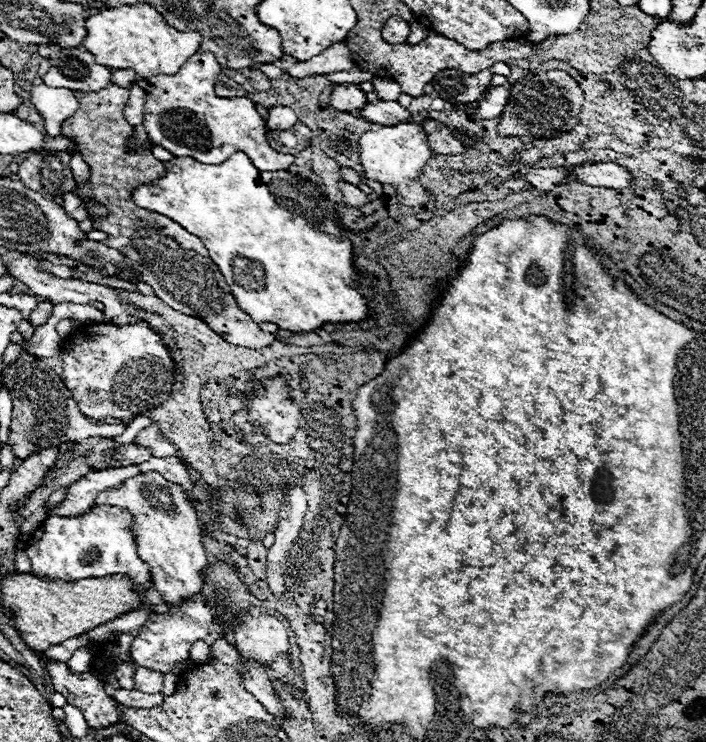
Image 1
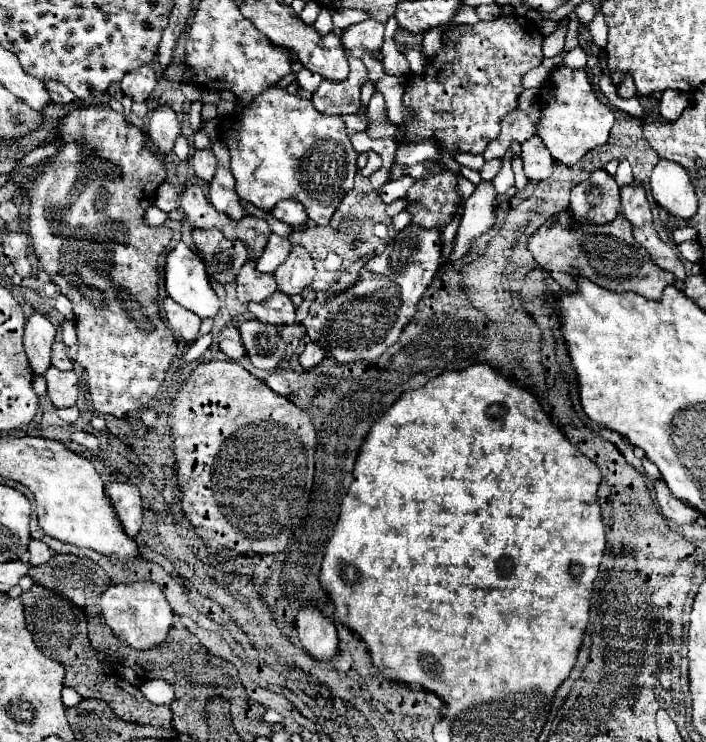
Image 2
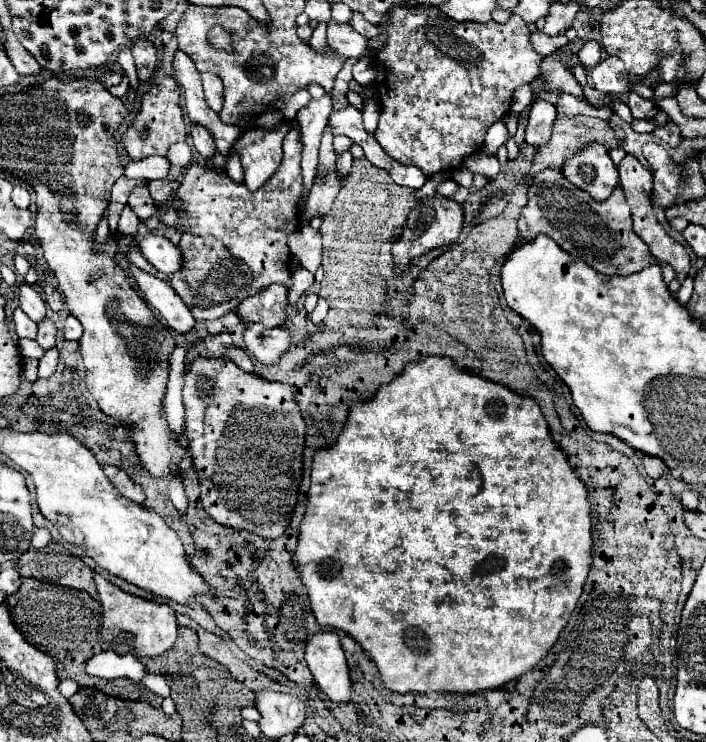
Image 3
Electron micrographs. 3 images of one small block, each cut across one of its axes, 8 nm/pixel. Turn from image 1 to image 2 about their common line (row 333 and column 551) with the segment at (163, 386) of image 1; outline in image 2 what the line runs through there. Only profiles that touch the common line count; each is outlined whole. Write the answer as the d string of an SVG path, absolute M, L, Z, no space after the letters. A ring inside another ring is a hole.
M566 66L556 68L550 72L550 78L544 82L544 86L540 90L542 90L540 104L536 104L530 112L514 110L500 122L500 126L502 126L500 136L488 144L488 150L492 150L494 156L504 156L512 140L524 142L532 134L540 134L540 138L548 146L552 158L556 162L572 166L586 152L607 142L610 128L616 122L616 116L604 102L600 102L596 98L584 68L582 70L570 70Z

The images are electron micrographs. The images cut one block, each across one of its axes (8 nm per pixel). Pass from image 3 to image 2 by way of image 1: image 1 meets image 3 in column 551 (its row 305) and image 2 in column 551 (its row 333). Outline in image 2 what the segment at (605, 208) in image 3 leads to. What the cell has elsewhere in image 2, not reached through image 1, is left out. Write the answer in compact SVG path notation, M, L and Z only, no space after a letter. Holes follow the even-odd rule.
M562 210L528 238L528 250L540 268L566 290L574 290L576 276L584 276L614 292L634 290L646 298L660 298L662 288L674 282L674 274L652 264L646 248L634 242L632 226L620 214L608 224L578 224L570 210Z

